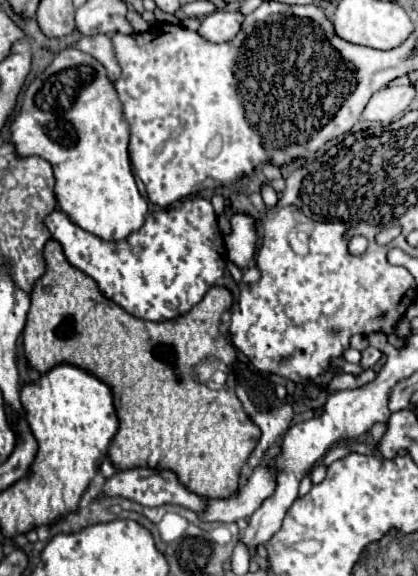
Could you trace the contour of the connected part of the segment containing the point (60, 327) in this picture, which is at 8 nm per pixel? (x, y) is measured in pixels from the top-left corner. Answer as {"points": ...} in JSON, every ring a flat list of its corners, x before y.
{"points":[[53,238,45,244,45,262,47,270,33,286,31,308,23,330,23,348,29,364,41,374,57,364,73,364,91,372,113,390,119,430,109,444,109,458,117,470,137,466,165,468,173,470,179,480,199,496,229,498,235,494,241,466,257,446,261,430,247,416,234,389,223,386,211,390,197,382,193,374,195,366,207,358,235,362,235,348,219,332,221,316,233,304,231,292,225,286,213,286,187,314,165,322,149,322,125,312,119,304,105,298,93,278,67,262,63,246]]}

